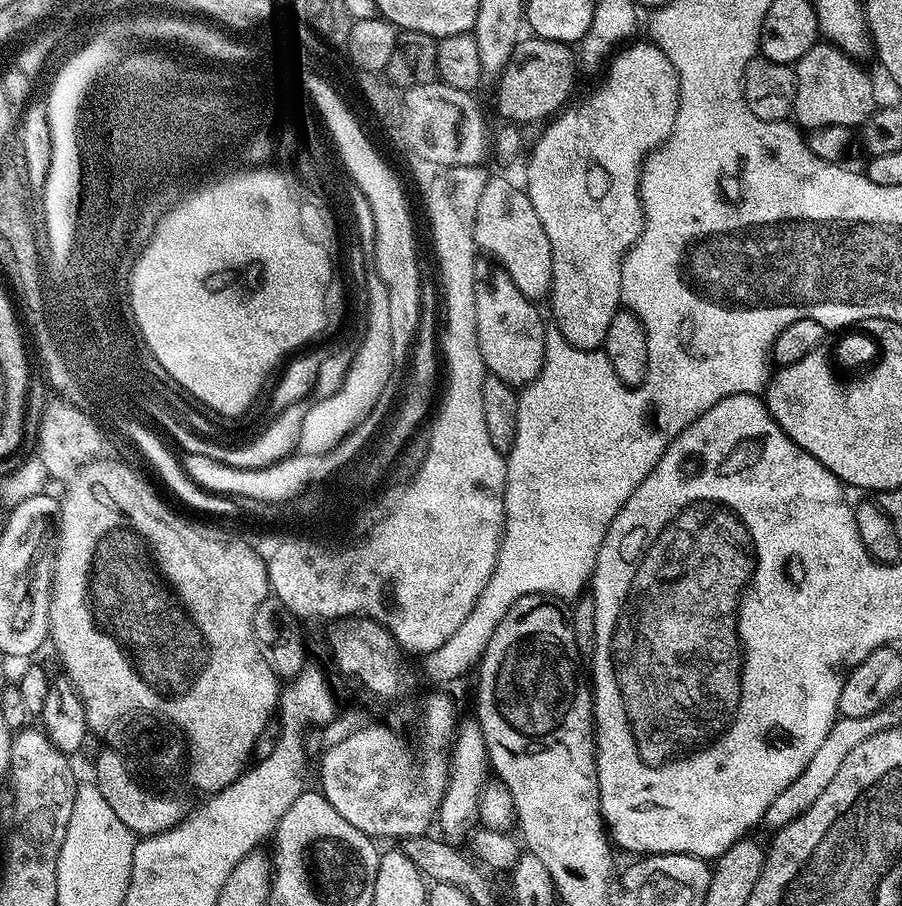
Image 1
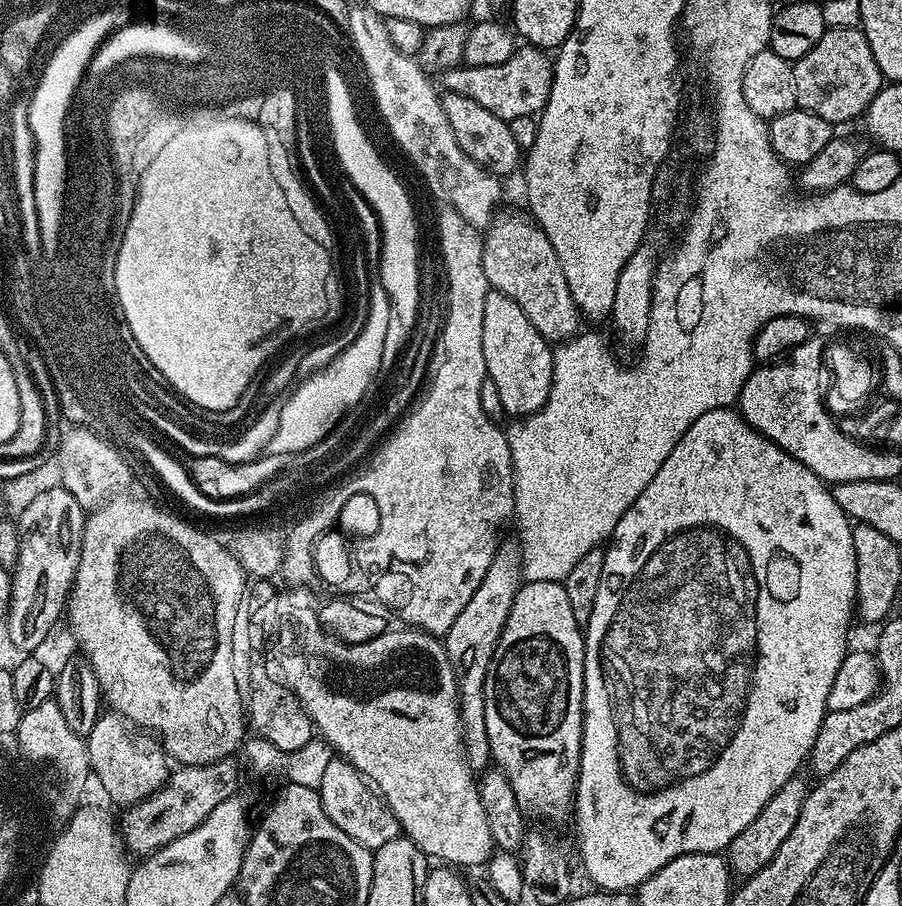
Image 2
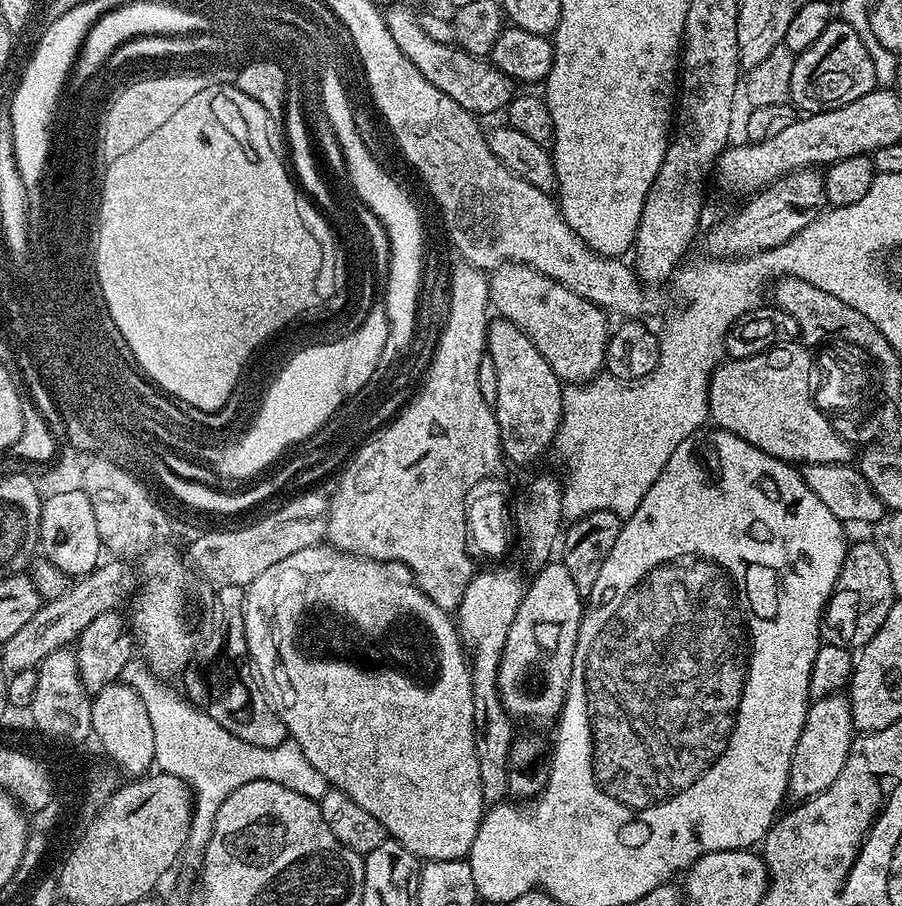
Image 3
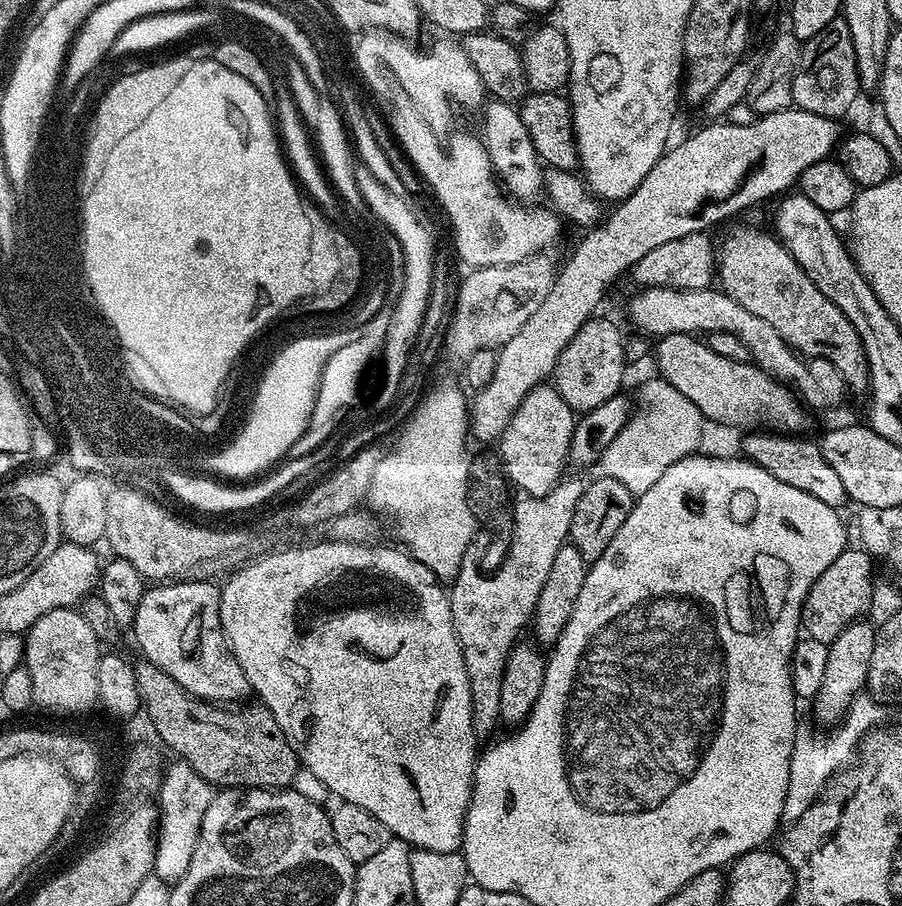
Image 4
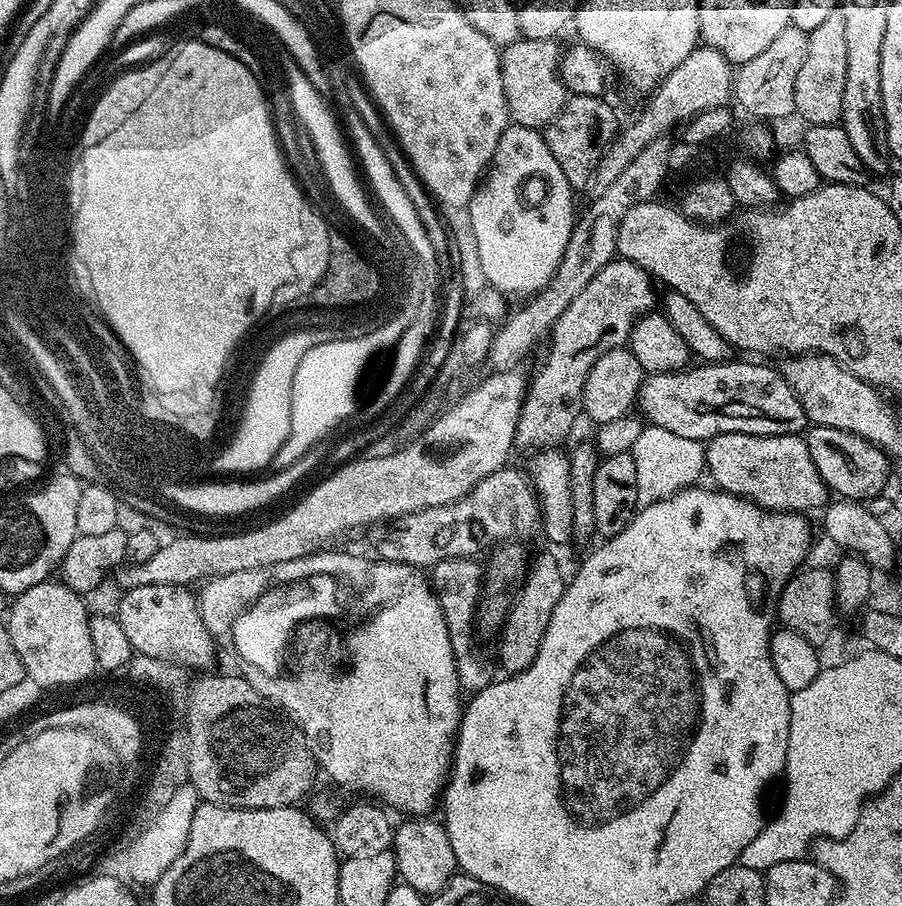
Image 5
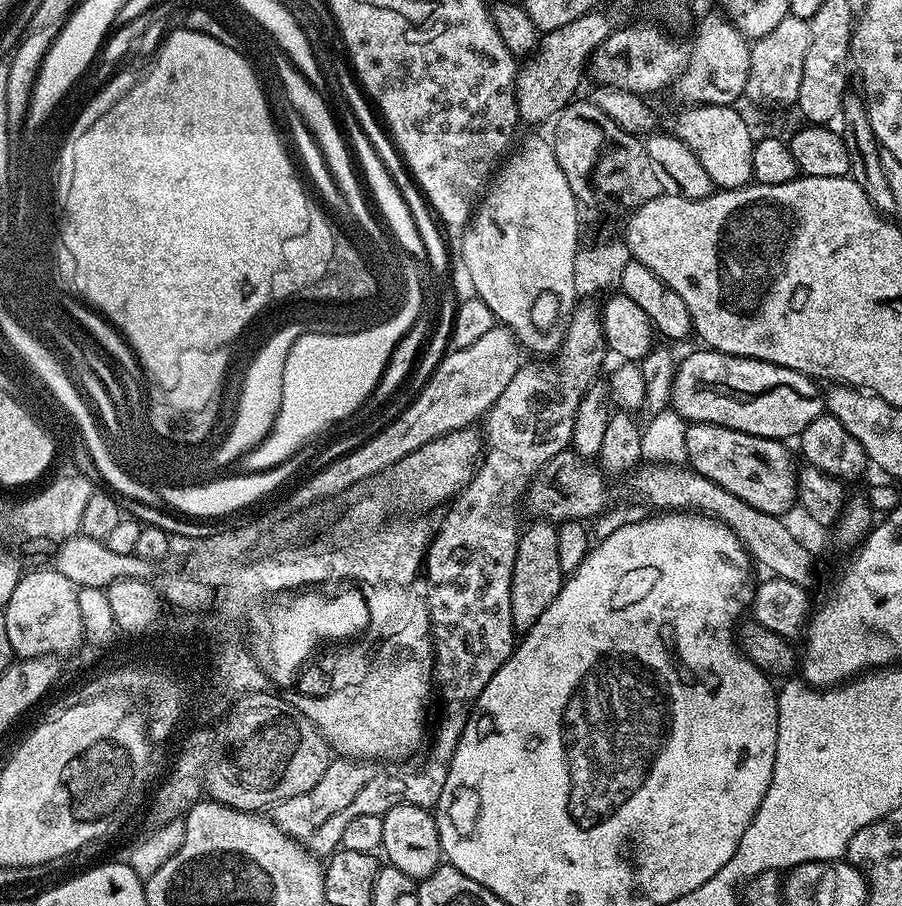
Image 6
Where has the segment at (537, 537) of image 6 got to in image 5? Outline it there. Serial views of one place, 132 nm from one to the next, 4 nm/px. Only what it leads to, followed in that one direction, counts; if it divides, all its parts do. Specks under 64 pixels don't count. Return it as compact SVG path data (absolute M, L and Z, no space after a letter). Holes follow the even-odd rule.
M540 554L531 559L528 572L523 583L517 589L504 622L500 627L500 646L498 658L503 668L502 672L507 675L516 675L524 672L533 664L537 657L538 646L545 637L546 627L550 622L550 615L561 601L562 594L567 588L566 575L557 558L552 554Z

